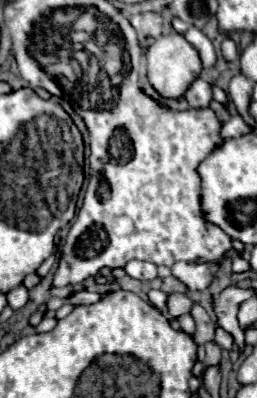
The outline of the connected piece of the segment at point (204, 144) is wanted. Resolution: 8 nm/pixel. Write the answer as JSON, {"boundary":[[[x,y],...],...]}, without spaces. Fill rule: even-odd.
{"boundary":[[[132,66],[130,74],[124,78],[124,86],[120,86],[120,98],[110,112],[92,108],[82,108],[76,112],[82,116],[90,132],[90,182],[84,204],[78,210],[78,216],[70,226],[70,232],[62,246],[54,286],[80,284],[86,278],[96,276],[102,268],[124,268],[132,258],[146,260],[156,266],[164,264],[170,268],[178,260],[196,264],[216,262],[232,248],[228,234],[216,228],[216,224],[208,224],[200,208],[200,176],[196,168],[222,142],[222,124],[210,108],[172,112],[158,100],[148,98],[138,90],[138,70]],[[96,170],[102,172],[102,180],[96,176]],[[104,180],[110,188],[108,200],[98,198],[98,190]]]}

